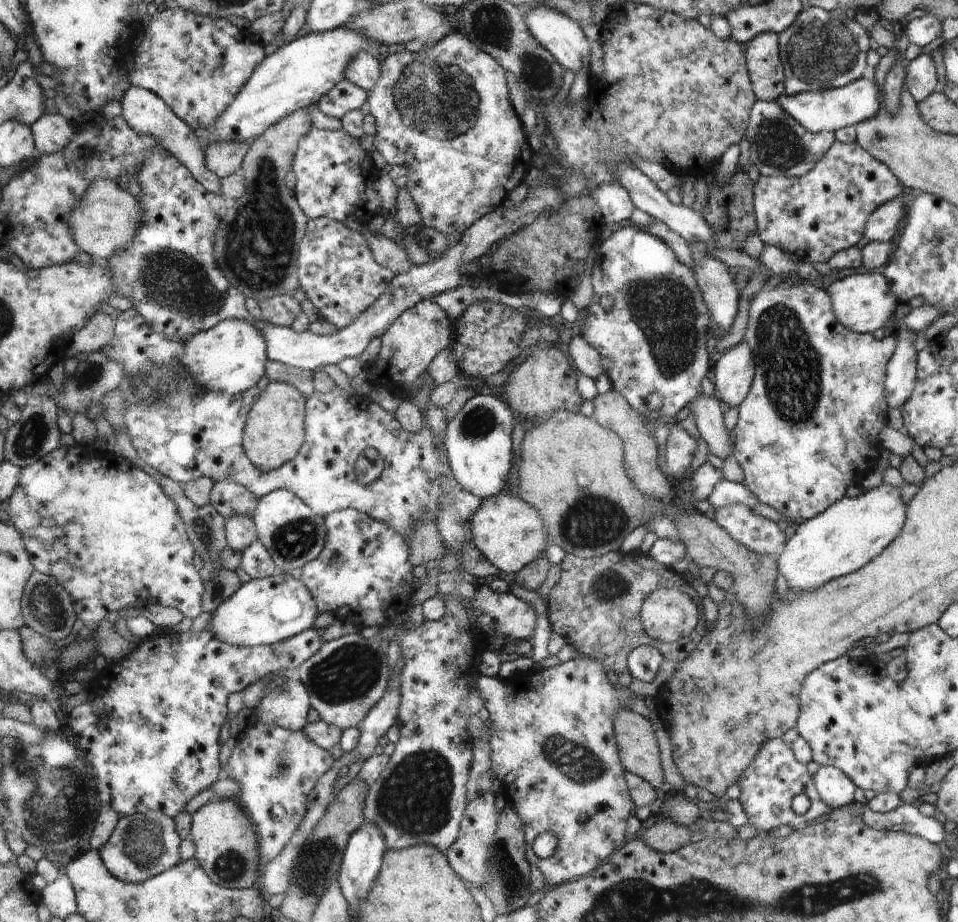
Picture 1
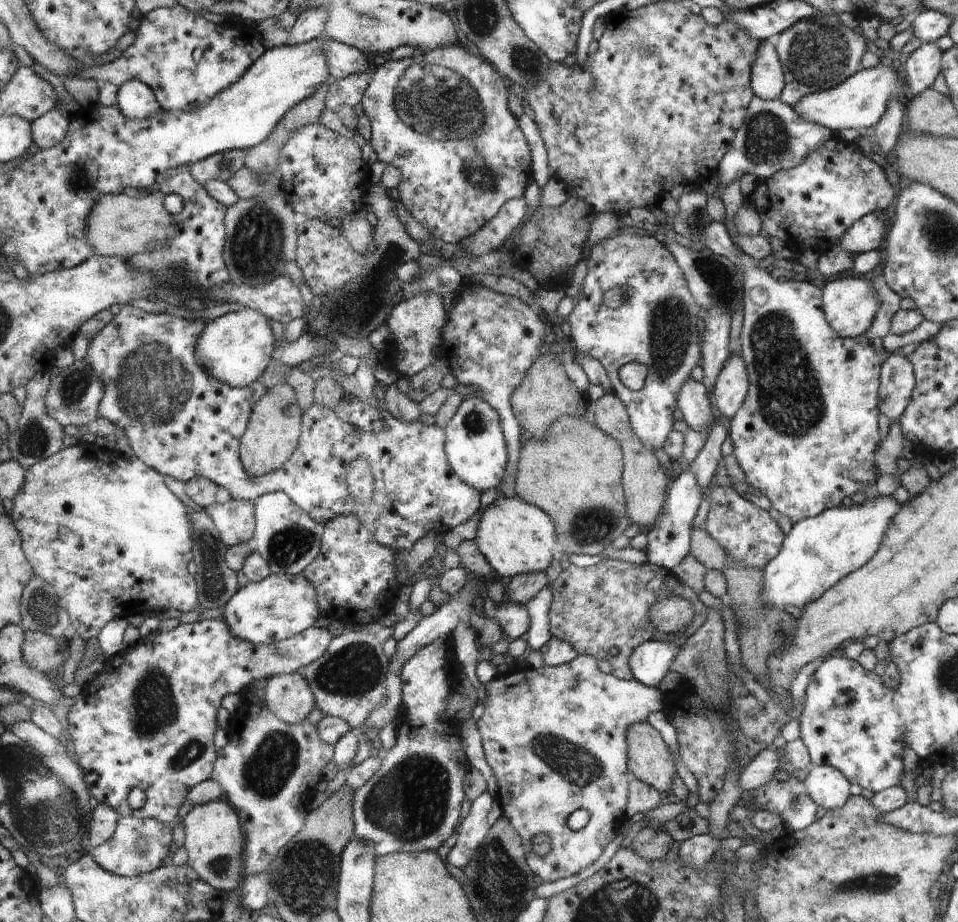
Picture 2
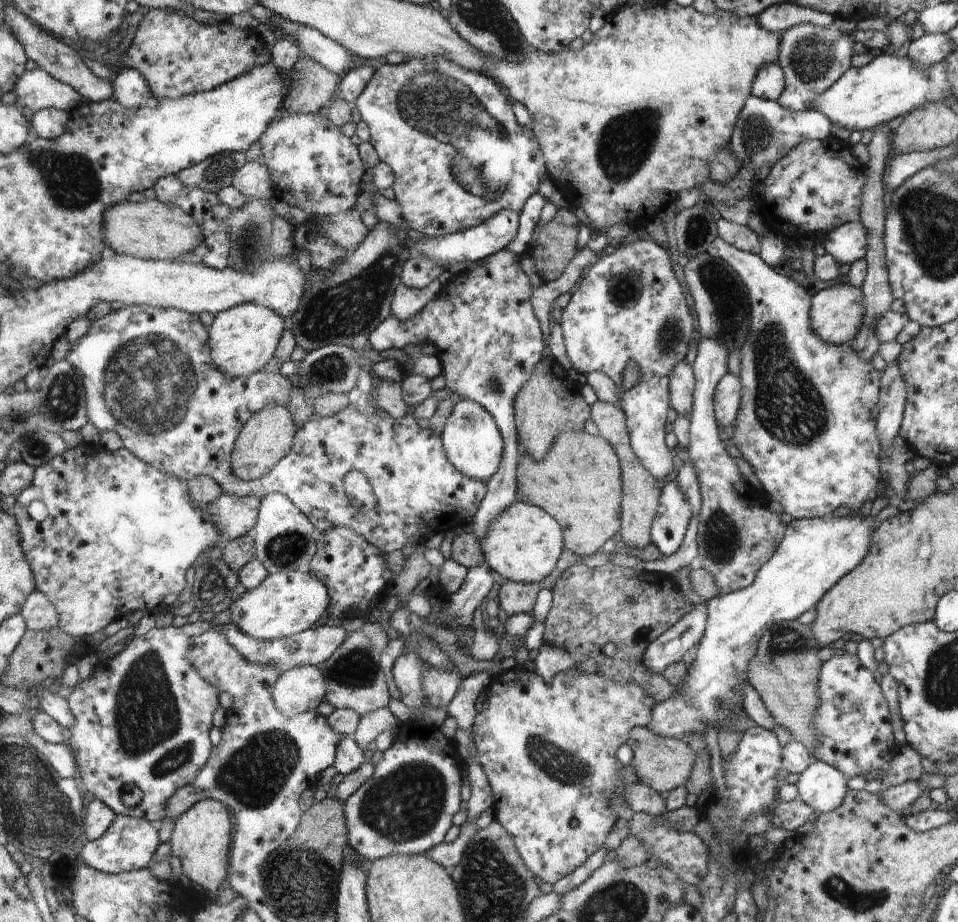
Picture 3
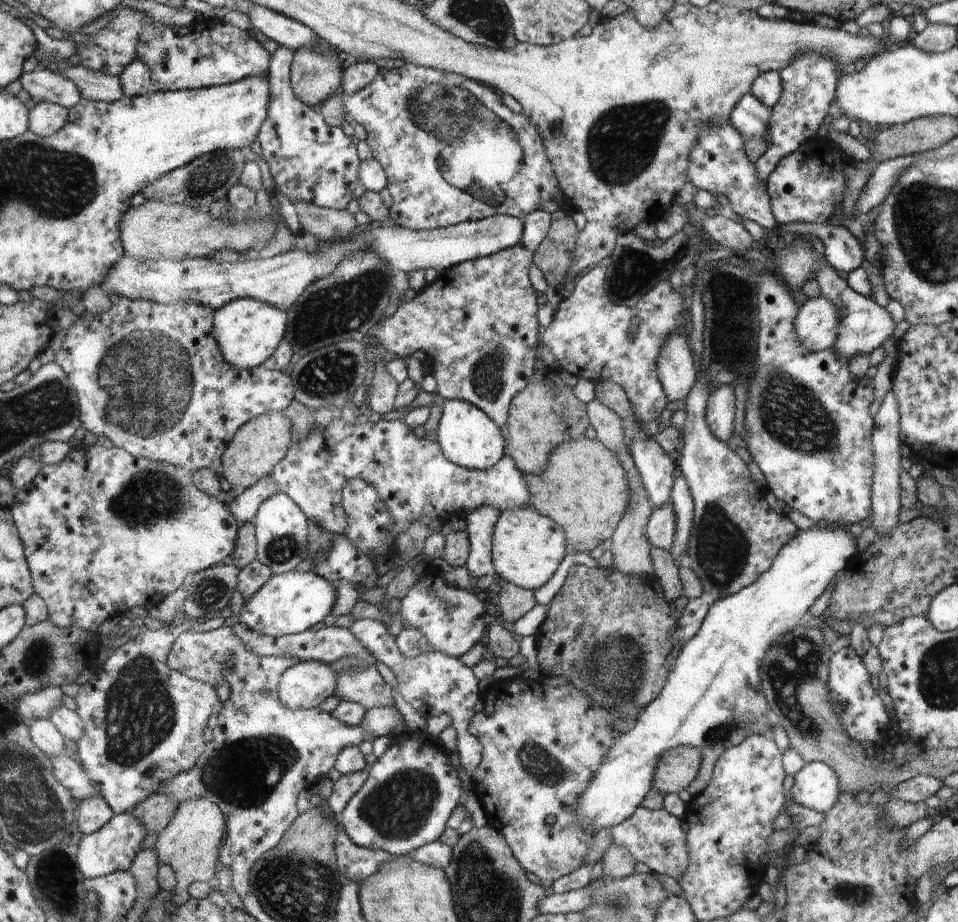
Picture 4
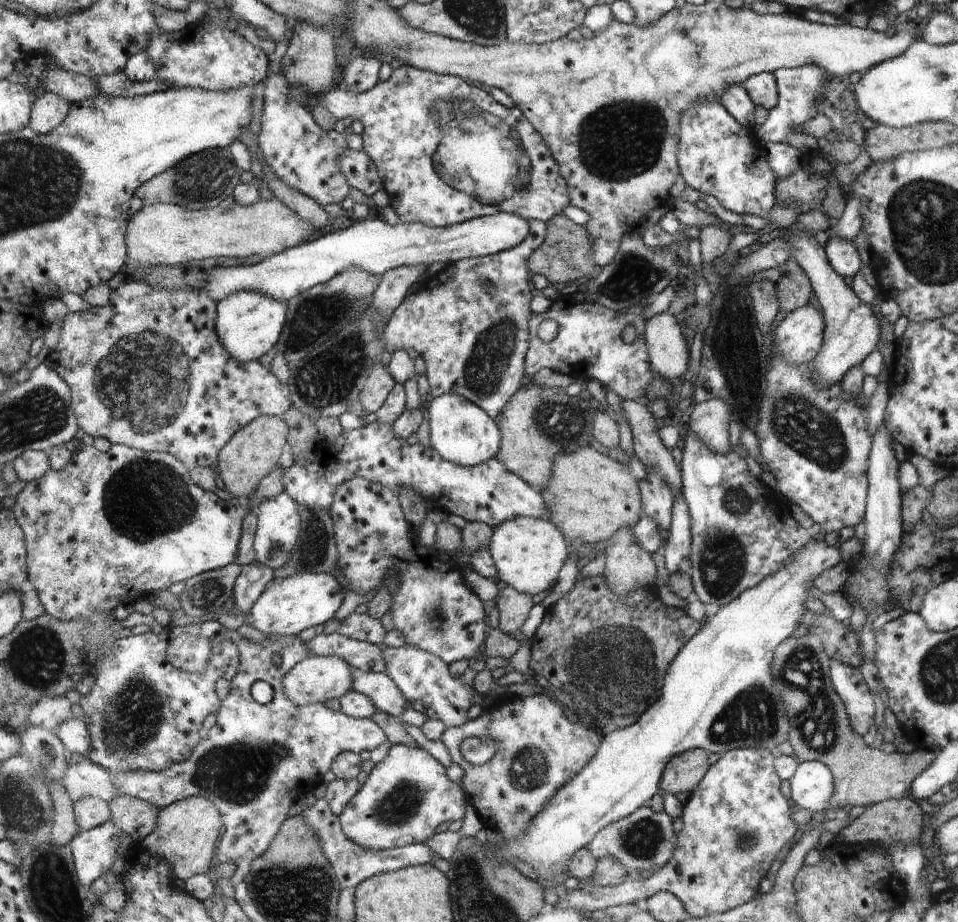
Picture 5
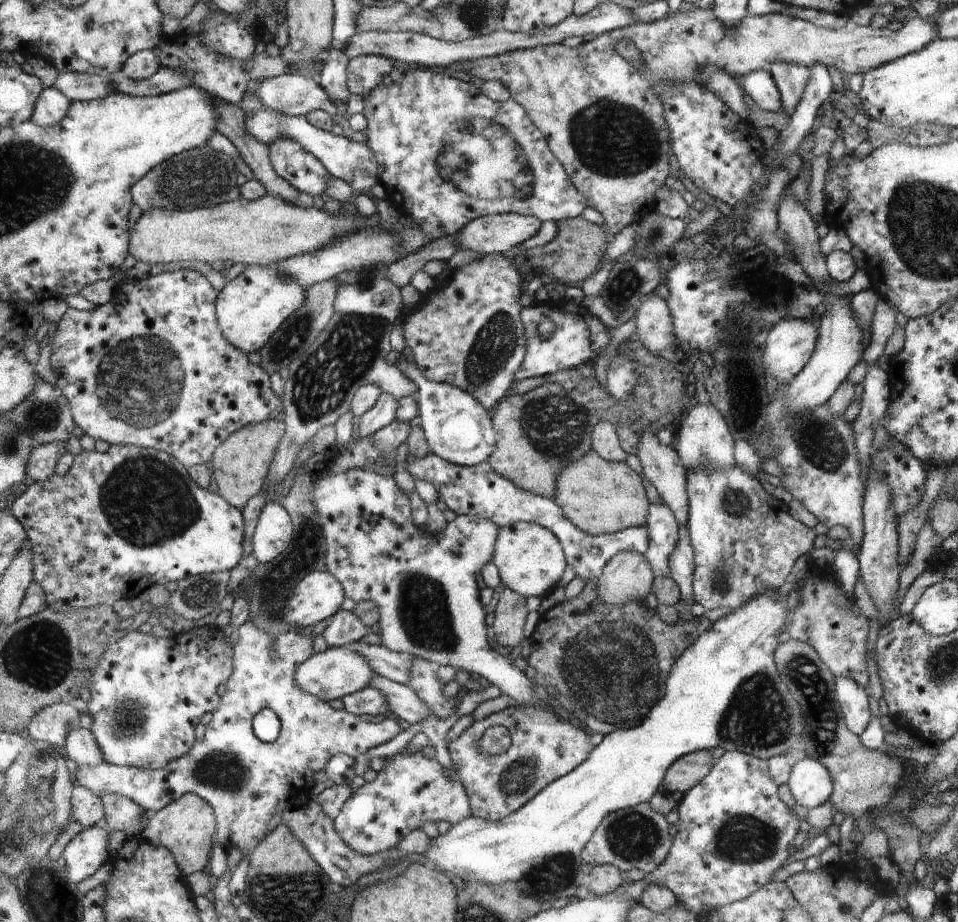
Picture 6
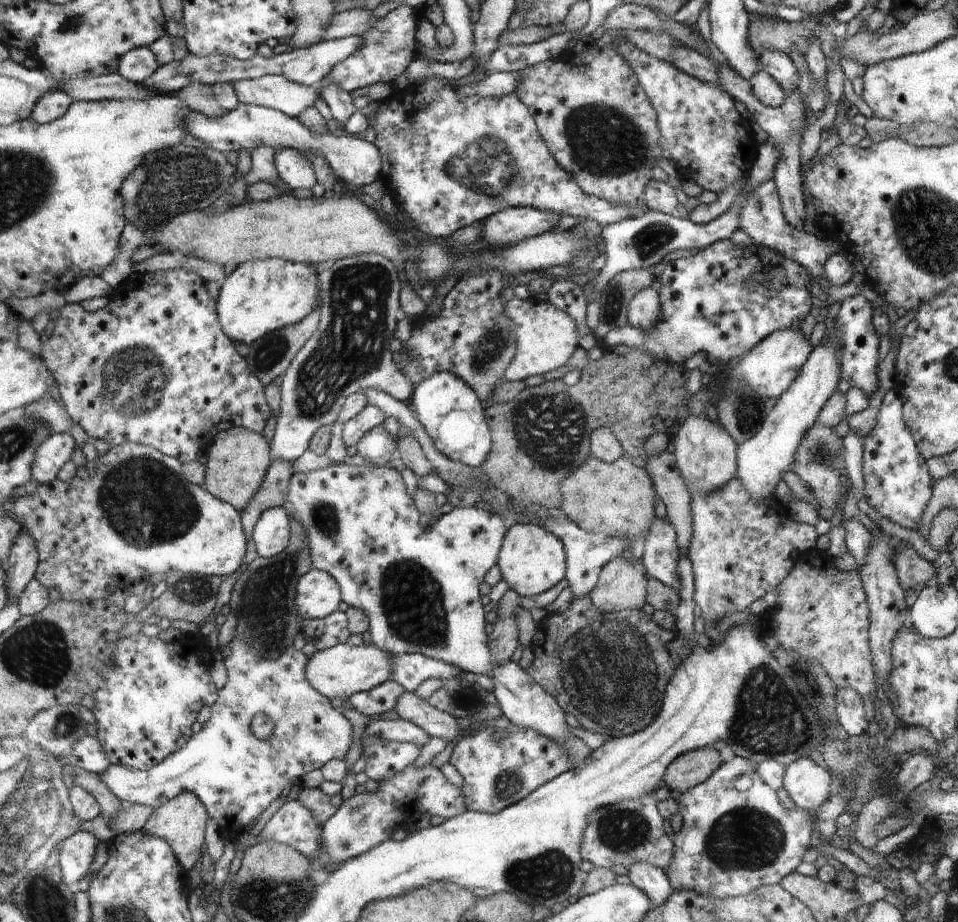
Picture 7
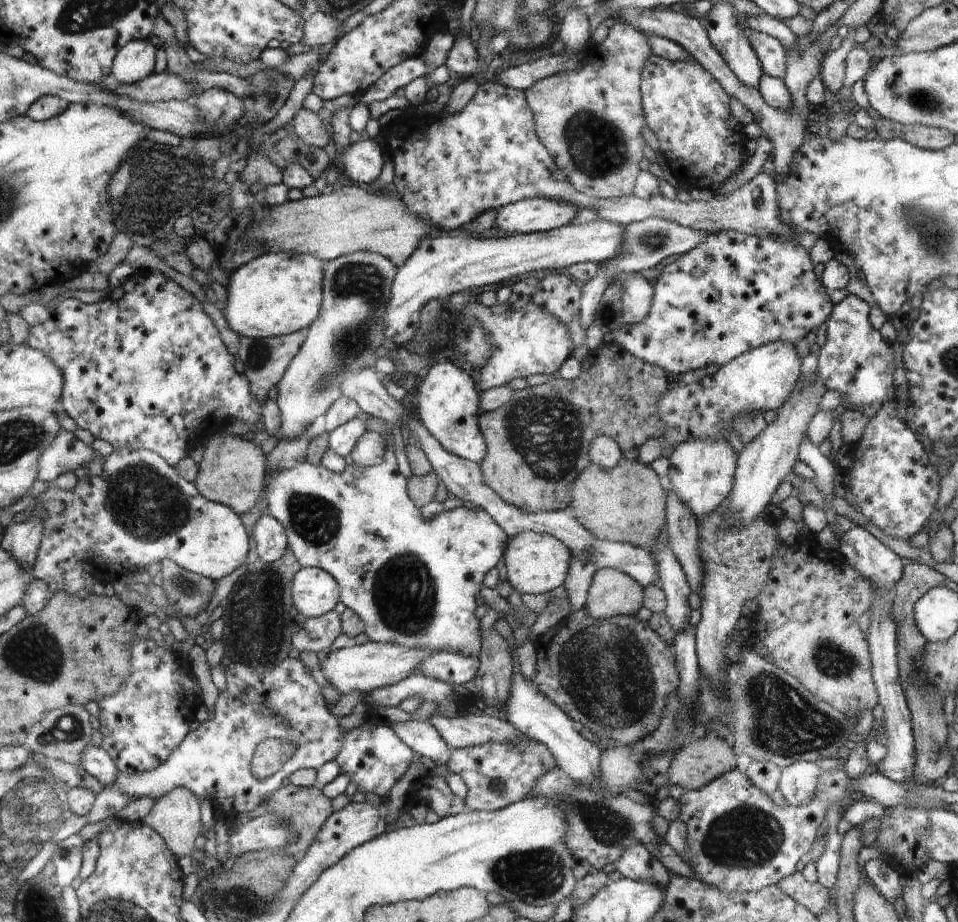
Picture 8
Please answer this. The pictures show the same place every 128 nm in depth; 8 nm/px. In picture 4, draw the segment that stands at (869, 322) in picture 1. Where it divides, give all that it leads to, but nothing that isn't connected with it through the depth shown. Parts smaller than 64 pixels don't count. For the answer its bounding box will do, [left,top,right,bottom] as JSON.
[795,294,840,352]

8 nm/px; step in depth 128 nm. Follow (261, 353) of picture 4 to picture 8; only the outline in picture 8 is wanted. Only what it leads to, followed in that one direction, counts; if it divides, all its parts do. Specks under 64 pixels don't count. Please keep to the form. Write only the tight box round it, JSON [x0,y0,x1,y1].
[224,251,326,339]

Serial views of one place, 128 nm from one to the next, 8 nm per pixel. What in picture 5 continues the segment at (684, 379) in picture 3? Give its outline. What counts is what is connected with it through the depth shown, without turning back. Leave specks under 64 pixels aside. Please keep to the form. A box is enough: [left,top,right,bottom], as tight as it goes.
[646,311,691,387]

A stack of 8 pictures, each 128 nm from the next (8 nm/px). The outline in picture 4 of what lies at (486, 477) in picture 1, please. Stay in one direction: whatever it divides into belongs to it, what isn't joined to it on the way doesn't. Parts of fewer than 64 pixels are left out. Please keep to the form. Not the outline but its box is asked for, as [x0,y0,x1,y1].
[437,399,504,470]

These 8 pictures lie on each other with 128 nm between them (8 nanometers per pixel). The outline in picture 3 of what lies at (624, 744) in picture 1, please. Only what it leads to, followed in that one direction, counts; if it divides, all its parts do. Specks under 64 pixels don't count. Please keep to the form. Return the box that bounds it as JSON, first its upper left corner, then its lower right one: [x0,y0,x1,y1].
[627,726,694,793]

